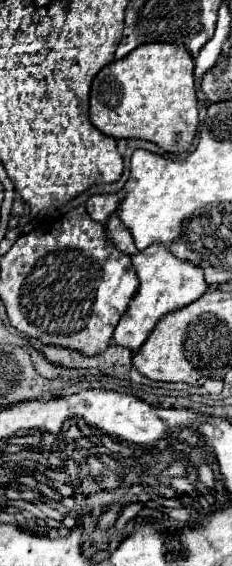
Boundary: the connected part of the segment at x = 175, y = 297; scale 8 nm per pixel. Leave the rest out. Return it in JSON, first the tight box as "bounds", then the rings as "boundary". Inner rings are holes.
{"bounds":[113,245,209,351],"boundary":[[[149,245],[145,251],[135,253],[131,259],[133,259],[133,267],[137,271],[139,289],[137,289],[135,297],[131,299],[127,313],[117,323],[117,327],[113,331],[113,341],[131,351],[137,351],[145,343],[145,339],[149,337],[149,333],[153,331],[153,327],[157,325],[157,321],[161,317],[191,305],[203,293],[207,293],[209,287],[205,283],[203,271],[199,267],[173,257],[171,251],[165,249],[165,245]]]}

